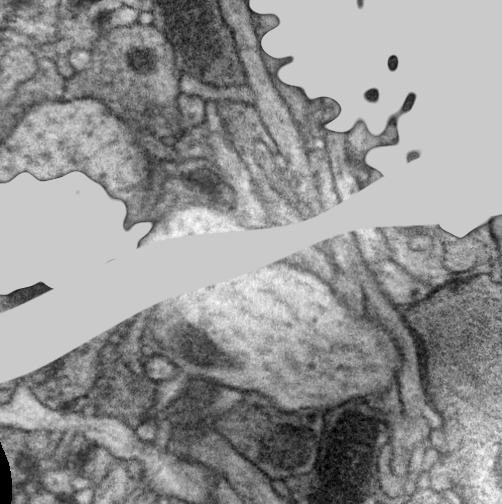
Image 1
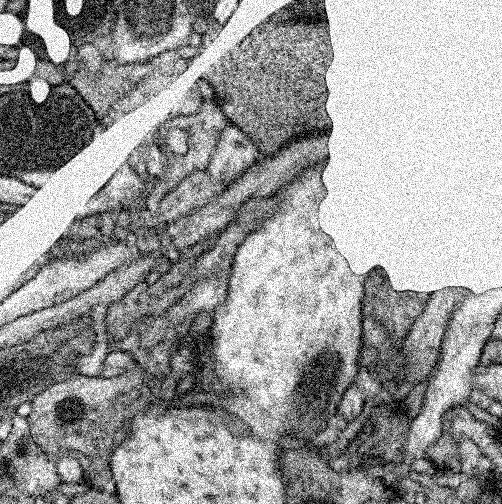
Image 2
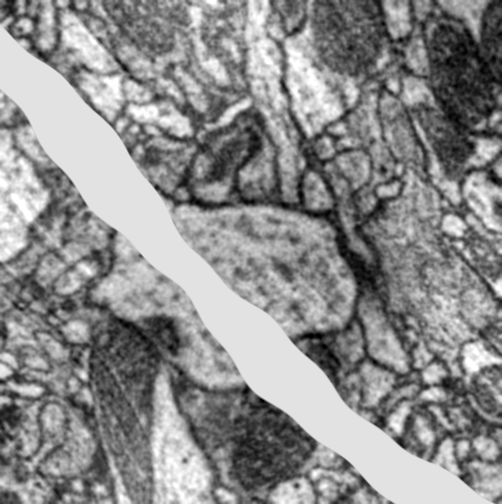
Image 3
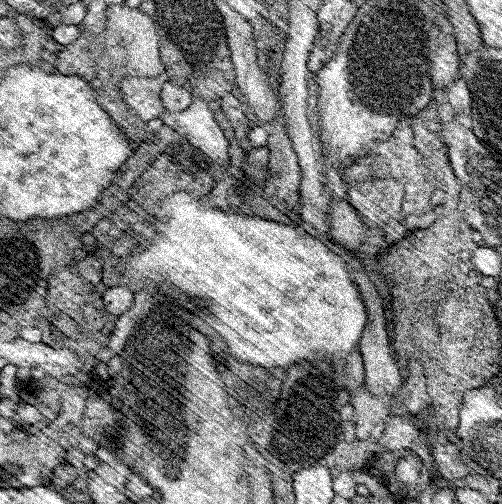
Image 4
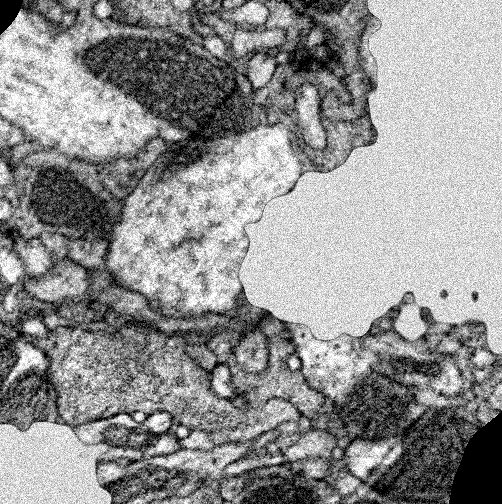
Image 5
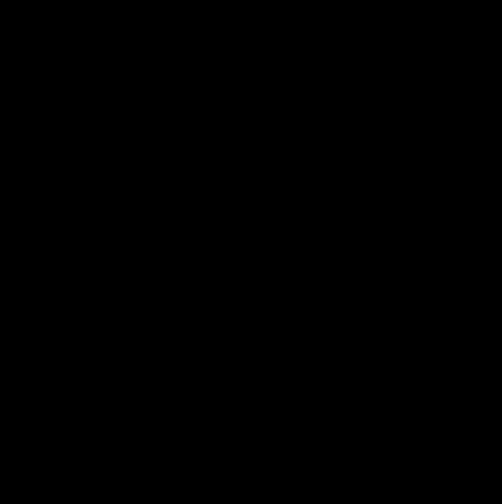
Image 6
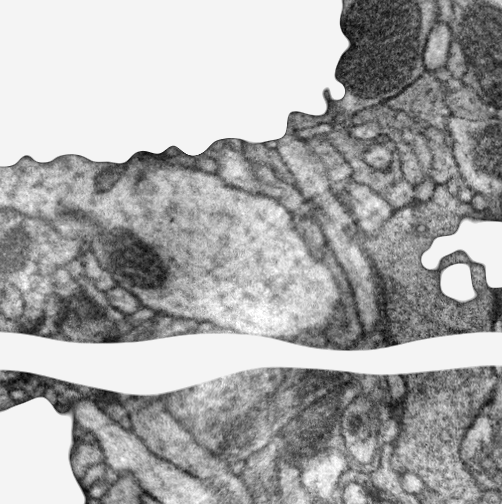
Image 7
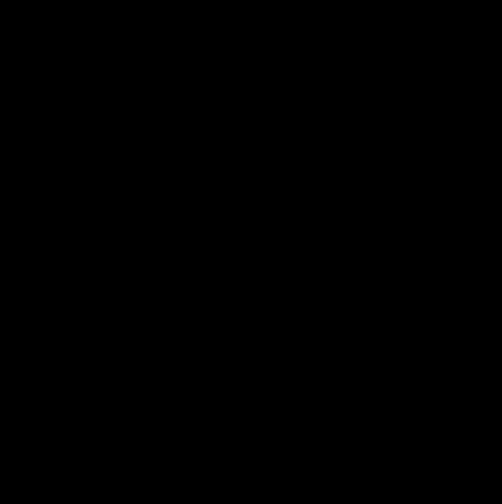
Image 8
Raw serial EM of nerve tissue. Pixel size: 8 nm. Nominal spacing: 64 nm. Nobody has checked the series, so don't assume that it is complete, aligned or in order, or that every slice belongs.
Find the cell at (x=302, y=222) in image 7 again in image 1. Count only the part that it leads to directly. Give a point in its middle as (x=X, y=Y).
(x=347, y=287)

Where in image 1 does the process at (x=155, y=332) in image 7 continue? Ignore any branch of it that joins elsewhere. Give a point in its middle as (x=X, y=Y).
(x=204, y=402)

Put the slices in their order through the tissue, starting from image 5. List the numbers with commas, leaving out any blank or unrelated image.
5, 3, 4, 1, 2, 7

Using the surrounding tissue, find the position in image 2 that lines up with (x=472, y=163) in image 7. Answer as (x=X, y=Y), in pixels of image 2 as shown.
(x=164, y=35)

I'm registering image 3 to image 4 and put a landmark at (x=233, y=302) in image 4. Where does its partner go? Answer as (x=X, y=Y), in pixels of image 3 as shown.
(x=192, y=318)

